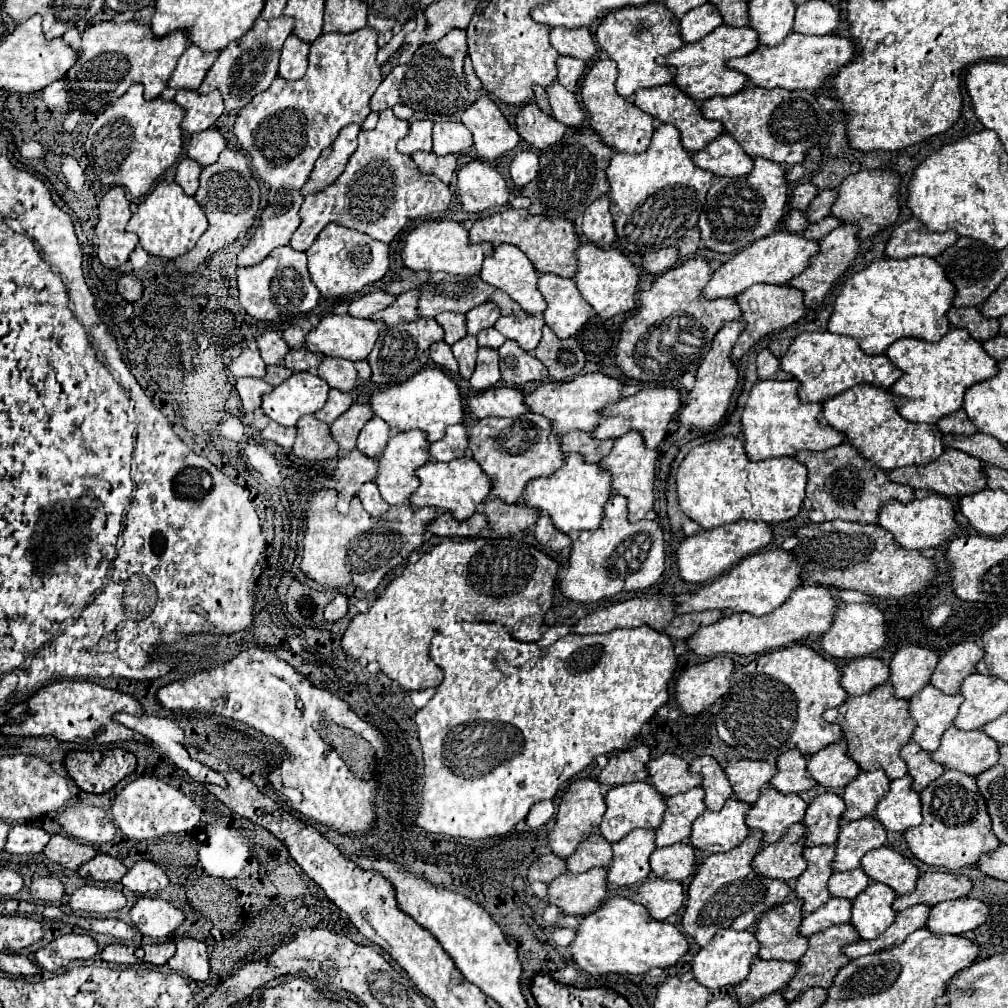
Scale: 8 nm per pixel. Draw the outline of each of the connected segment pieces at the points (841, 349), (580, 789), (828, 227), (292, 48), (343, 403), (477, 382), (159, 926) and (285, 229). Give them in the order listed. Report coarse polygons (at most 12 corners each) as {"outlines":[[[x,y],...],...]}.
{"outlines":[[[830,331],[798,335],[780,365],[802,401],[902,377]],[[578,779],[548,833],[552,853],[570,857],[606,813],[602,785]],[[838,217],[812,223],[802,233],[808,239],[824,239],[832,229],[842,225]],[[290,35],[278,73],[300,79],[308,69],[310,43]],[[330,389],[326,405],[314,415],[332,423],[350,405],[352,395]],[[478,349],[470,385],[476,391],[500,381],[498,351]],[[138,897],[130,919],[144,935],[168,937],[184,913],[164,899]],[[276,191],[238,267],[264,261],[300,225],[300,191]]]}

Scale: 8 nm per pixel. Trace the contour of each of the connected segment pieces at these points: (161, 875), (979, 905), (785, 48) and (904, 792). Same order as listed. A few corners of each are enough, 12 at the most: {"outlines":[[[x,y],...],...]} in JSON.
{"outlines":[[[140,859],[122,877],[134,893],[154,895],[168,875],[154,861]],[[972,897],[932,907],[932,933],[960,935],[988,919],[988,903]],[[792,33],[728,67],[764,89],[816,91],[856,55],[846,37]],[[912,777],[892,781],[874,817],[886,831],[922,821]]]}

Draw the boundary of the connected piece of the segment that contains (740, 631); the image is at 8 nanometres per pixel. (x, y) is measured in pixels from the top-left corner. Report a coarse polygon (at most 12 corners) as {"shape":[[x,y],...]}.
{"shape":[[800,587],[776,611],[732,613],[688,647],[754,655],[822,637],[840,597]]}

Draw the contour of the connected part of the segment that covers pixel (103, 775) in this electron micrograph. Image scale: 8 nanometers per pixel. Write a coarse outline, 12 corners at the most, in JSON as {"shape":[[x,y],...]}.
{"shape":[[124,749],[70,751],[64,765],[80,789],[104,793],[134,771]]}

